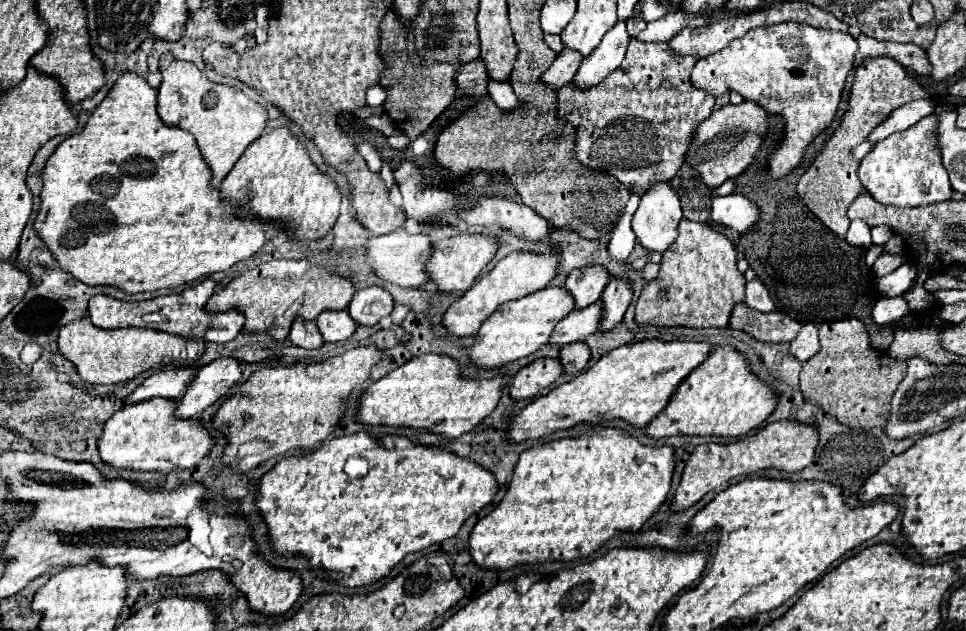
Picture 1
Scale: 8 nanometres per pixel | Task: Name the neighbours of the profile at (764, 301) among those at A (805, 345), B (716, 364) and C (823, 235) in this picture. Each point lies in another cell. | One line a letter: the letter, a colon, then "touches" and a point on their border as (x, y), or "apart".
A: apart
B: apart
C: touches (767, 290)

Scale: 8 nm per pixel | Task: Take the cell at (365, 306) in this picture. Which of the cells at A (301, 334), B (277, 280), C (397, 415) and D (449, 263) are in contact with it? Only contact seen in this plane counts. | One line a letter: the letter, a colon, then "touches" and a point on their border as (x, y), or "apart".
A: apart
B: touches (351, 298)
C: apart
D: apart

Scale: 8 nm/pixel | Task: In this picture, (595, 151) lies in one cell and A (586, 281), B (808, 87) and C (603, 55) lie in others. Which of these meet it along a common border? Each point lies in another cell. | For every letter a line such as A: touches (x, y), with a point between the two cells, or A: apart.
A: apart
B: touches (696, 88)
C: touches (607, 75)

